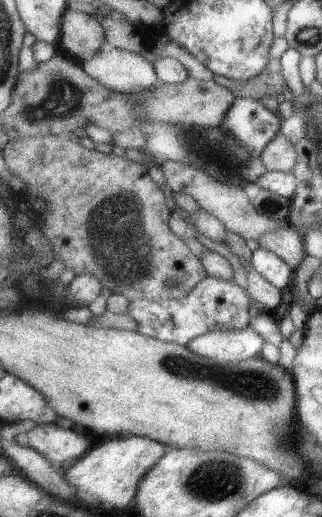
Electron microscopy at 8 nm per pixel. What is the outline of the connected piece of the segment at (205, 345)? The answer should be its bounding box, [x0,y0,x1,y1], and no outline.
[185,326,264,363]

